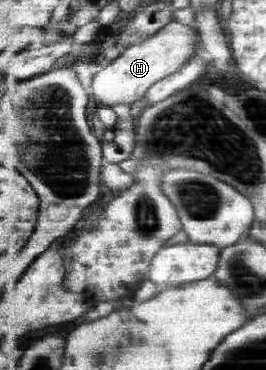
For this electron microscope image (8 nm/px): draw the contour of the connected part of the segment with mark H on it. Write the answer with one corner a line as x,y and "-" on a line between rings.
174,21
143,43
130,46
122,56
101,68
89,88
92,98
95,98
100,106
110,107
114,104
133,104
145,98
153,85
191,62
199,44
202,44
202,41
197,25

